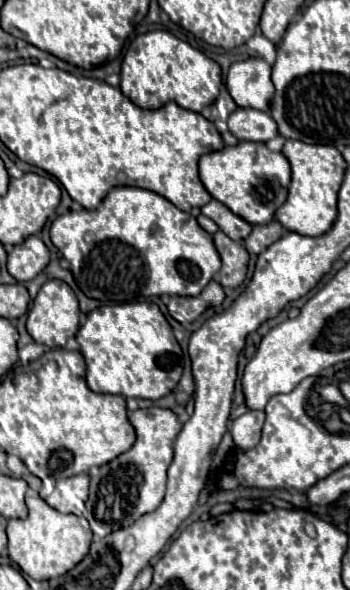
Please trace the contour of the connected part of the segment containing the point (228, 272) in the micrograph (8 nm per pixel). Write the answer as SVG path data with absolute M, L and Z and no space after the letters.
M217 231L213 235L213 241L223 261L223 267L217 273L217 281L223 287L231 287L231 289L239 287L247 277L247 265L249 265L247 249L241 243L229 239L223 231Z

